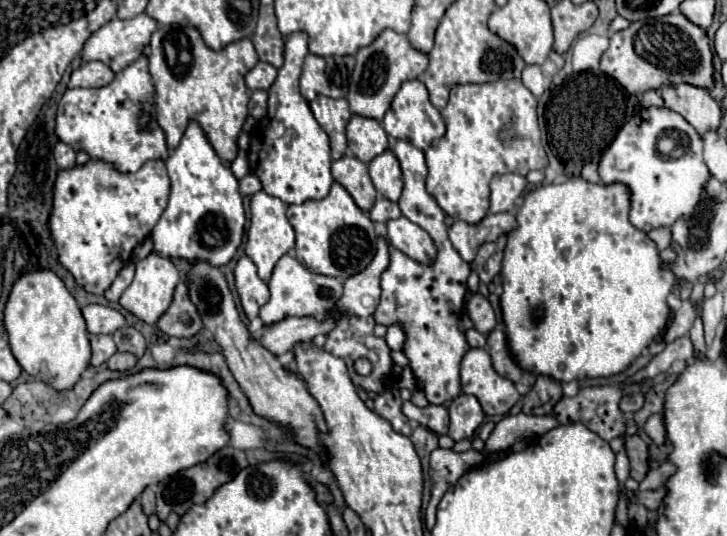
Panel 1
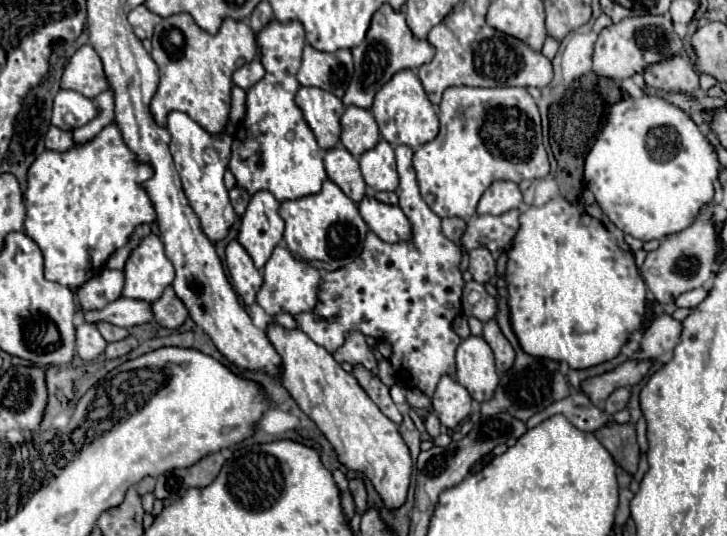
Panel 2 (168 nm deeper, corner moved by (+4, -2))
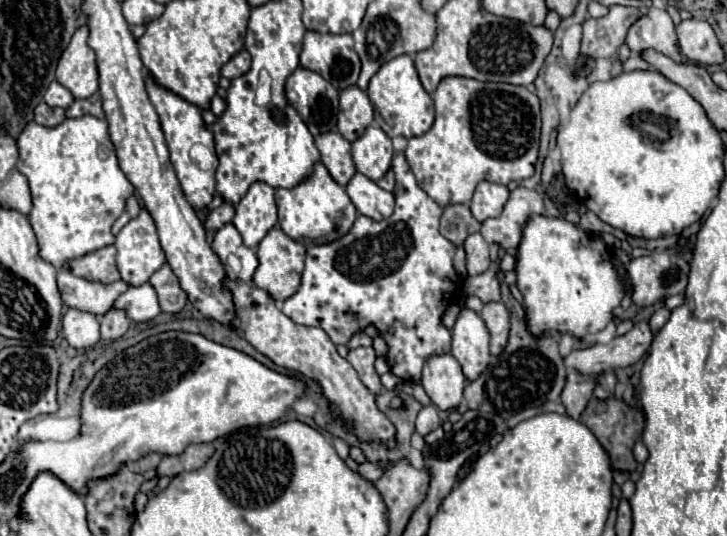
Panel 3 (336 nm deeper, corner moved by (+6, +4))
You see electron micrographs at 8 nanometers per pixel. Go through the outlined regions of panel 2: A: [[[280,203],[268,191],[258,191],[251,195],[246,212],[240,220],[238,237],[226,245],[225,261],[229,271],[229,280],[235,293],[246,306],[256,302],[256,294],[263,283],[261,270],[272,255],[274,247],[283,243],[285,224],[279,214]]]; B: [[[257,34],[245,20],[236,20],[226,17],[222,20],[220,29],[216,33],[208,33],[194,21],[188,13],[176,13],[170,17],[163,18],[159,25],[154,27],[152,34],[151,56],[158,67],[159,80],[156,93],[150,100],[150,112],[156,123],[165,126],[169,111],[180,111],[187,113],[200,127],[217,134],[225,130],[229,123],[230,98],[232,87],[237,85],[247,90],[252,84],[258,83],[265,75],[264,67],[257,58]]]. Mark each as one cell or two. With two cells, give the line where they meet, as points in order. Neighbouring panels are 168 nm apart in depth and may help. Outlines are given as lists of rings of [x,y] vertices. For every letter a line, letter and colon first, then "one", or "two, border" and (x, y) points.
A: two, border (237, 239), (253, 264), (260, 270)
B: two, border (256, 58), (242, 64), (231, 75), (233, 85)

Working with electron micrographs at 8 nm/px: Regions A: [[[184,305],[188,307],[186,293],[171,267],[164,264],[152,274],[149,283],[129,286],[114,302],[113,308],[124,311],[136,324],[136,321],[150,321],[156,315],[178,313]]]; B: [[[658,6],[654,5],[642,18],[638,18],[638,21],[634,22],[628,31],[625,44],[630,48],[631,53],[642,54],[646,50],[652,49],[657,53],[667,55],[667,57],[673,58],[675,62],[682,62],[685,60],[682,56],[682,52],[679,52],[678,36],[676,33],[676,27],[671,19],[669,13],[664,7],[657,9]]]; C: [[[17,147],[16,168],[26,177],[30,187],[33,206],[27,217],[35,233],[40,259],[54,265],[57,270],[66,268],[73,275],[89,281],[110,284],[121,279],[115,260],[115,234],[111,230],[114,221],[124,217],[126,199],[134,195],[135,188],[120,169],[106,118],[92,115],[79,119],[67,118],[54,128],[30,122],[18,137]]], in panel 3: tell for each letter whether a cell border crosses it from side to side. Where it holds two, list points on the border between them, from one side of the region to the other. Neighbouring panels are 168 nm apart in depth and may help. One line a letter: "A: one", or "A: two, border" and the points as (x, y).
A: two, border (149, 281), (149, 284), (155, 291), (162, 314)
B: one
C: two, border (112, 245), (107, 244), (88, 252), (84, 256), (74, 258), (65, 267)

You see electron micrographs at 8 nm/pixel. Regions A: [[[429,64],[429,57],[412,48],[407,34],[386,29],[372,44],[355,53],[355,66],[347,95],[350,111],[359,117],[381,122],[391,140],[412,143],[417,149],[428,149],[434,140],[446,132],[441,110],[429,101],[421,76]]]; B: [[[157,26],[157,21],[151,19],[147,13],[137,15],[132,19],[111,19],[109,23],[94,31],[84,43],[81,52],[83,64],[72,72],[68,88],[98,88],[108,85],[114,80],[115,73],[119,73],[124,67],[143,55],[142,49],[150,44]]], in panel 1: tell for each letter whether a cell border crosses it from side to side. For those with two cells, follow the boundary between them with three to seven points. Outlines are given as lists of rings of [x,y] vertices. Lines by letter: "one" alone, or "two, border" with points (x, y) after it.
A: two, border (419, 79), (407, 80), (400, 87), (381, 121)
B: two, border (83, 63), (89, 60), (101, 60), (114, 73)

